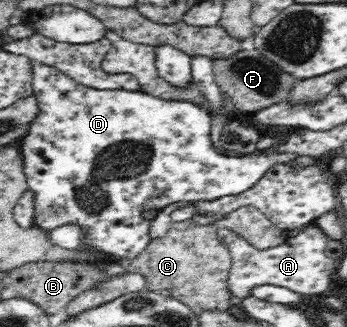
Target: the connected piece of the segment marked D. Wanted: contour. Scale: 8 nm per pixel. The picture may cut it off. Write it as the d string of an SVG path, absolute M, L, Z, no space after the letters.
M38 61L31 63L33 94L36 96L36 103L40 108L40 113L36 115L36 119L30 123L28 133L21 140L20 153L22 154L22 162L24 162L24 174L28 189L34 192L34 222L33 226L50 233L55 228L65 224L78 224L86 231L85 239L80 244L81 250L94 249L99 253L114 256L114 258L136 259L150 243L152 237L149 235L150 227L147 225L151 222L156 212L165 208L167 205L179 202L198 203L199 206L206 207L207 204L214 199L228 195L238 195L254 186L260 181L266 172L273 165L288 163L292 159L296 159L298 154L270 152L260 154L251 154L250 156L241 156L237 158L228 158L214 148L210 140L210 127L212 125L211 116L208 110L202 108L190 100L166 100L166 98L151 96L150 93L127 92L123 89L92 89L75 81L74 78L68 77L62 71L50 65L44 65Z

